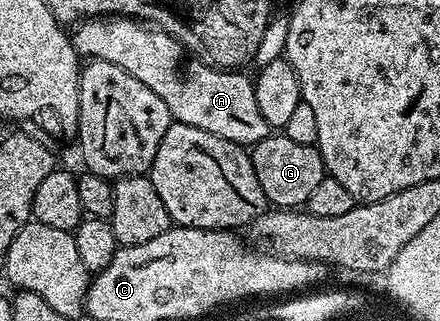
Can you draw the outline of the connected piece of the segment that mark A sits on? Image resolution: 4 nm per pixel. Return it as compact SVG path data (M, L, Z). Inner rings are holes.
M113 16L109 19L87 19L75 24L72 29L72 40L79 58L116 63L116 67L128 71L132 79L140 79L144 87L156 91L156 95L160 95L160 99L164 99L165 105L168 106L171 118L179 125L200 127L200 131L220 135L220 139L228 139L243 147L252 147L256 142L271 136L270 124L266 122L264 115L260 115L260 107L256 103L253 80L249 76L246 78L245 72L242 71L215 69L213 65L205 65L172 35L137 19Z

